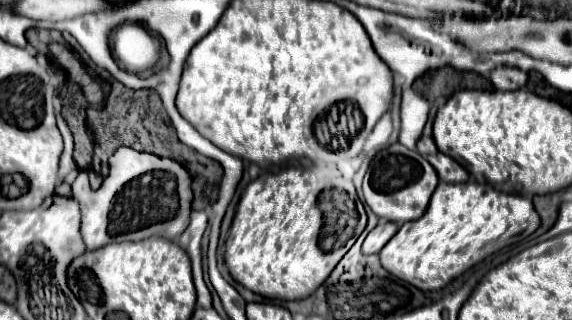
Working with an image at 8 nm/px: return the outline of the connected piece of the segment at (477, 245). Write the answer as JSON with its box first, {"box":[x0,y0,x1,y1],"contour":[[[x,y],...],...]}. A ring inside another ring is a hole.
{"box":[380,182,540,292],"contour":[[[440,182],[426,214],[414,222],[406,222],[392,236],[390,244],[380,252],[380,262],[392,276],[424,292],[440,290],[486,257],[530,236],[538,226],[540,216],[530,198],[504,194],[478,182]]]}

